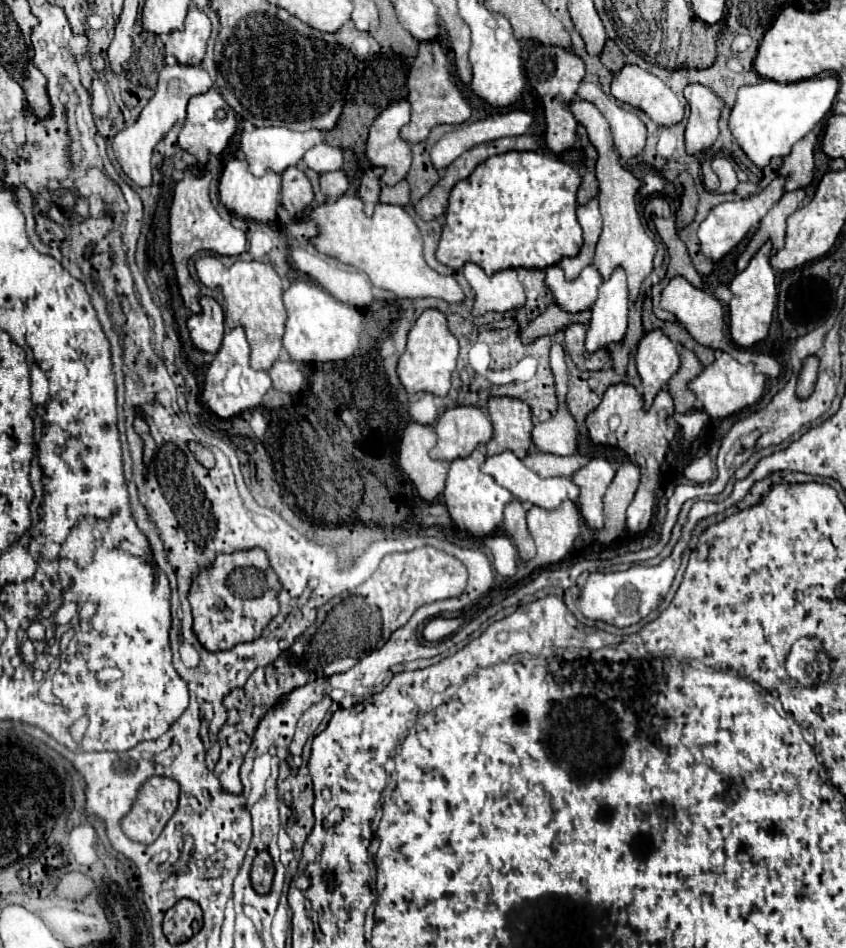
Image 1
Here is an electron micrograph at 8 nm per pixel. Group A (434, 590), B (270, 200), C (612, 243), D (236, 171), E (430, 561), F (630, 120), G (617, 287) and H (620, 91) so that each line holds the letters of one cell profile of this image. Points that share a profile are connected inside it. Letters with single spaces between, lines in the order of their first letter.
A E
B D
C
F
G
H

